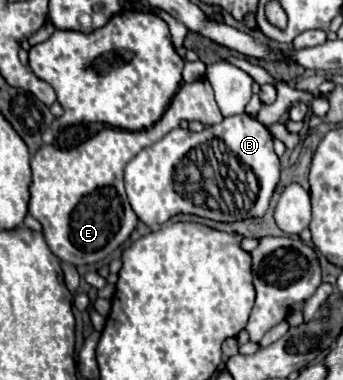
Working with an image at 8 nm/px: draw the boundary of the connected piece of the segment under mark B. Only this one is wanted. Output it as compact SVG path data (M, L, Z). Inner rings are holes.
M248 114L224 118L220 124L206 126L202 132L176 128L156 144L144 148L124 168L128 202L134 214L138 216L138 220L142 220L150 228L168 222L176 214L192 214L214 222L238 222L246 218L262 218L270 206L270 200L278 182L280 182L280 160L274 152L274 138L264 124L260 124L256 118ZM202 168L206 168L214 176L214 184L210 184L210 180L202 176Z

